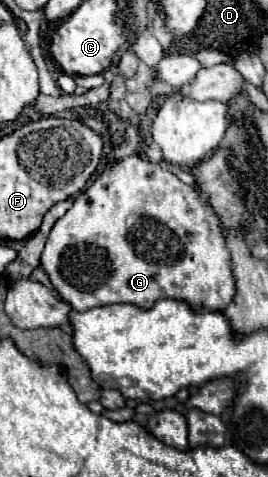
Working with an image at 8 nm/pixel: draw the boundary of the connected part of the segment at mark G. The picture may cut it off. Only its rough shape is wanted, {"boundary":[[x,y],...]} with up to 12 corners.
{"boundary":[[110,163],[42,251],[74,311],[222,311],[232,269],[192,185]]}

